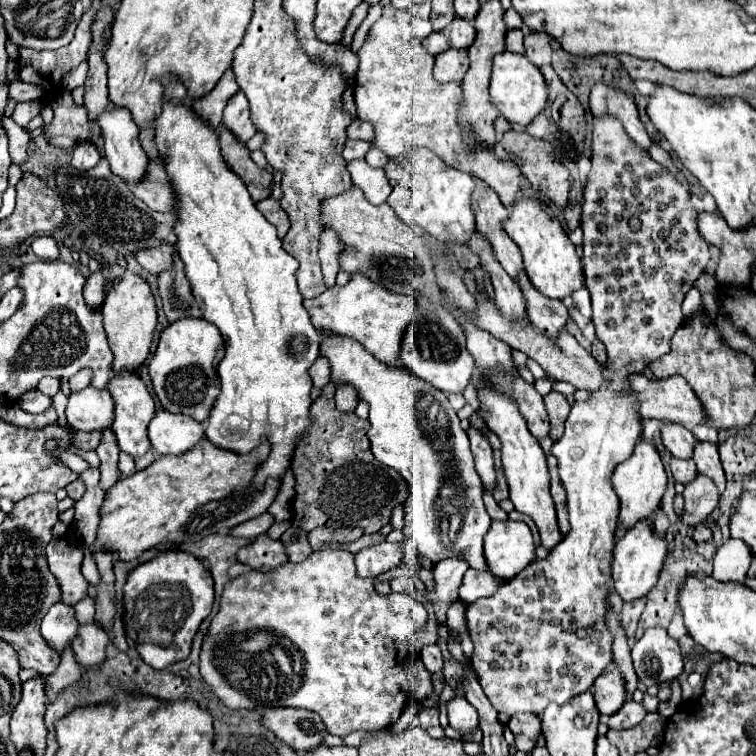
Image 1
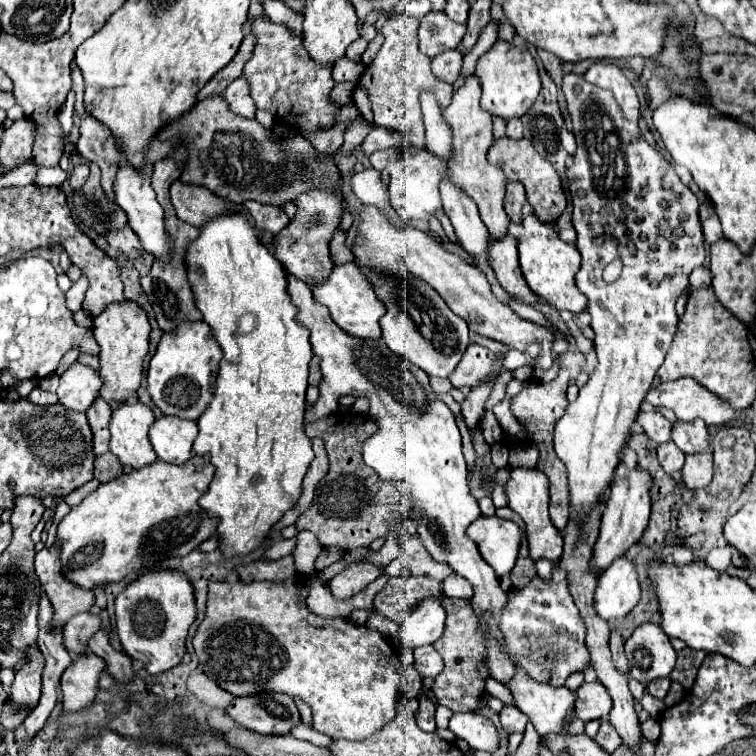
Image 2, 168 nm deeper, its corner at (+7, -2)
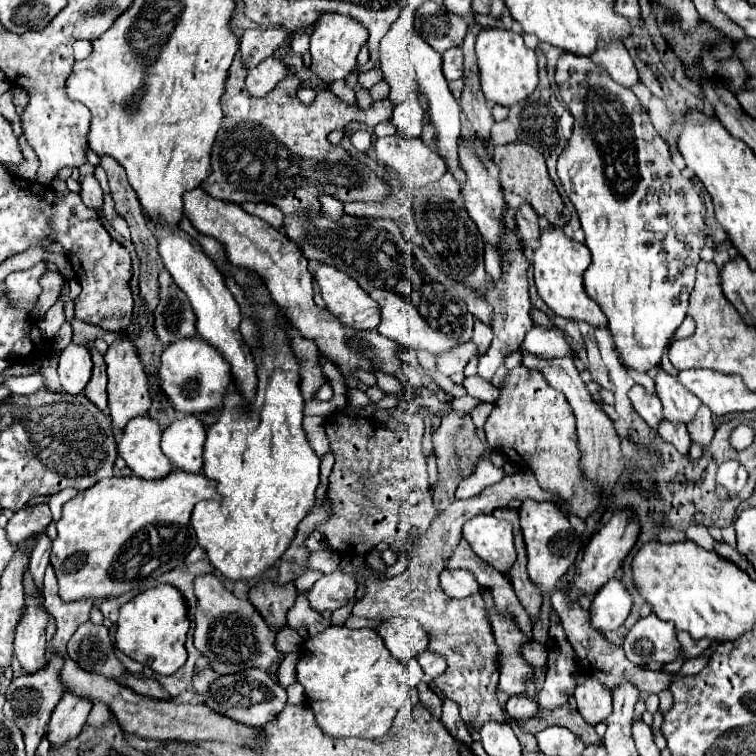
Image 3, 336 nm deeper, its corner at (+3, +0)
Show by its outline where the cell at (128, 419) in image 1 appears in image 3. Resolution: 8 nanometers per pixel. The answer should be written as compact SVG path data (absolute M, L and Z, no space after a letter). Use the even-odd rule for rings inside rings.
M142 415L130 419L118 441L118 455L126 461L134 475L142 479L160 479L174 467L160 449L162 429L156 419Z

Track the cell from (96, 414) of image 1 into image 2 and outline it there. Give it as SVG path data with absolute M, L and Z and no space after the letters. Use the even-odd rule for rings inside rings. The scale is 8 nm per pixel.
M74 361L60 375L60 385L58 385L56 393L64 407L76 409L76 411L86 411L92 405L92 401L96 401L100 385L102 385L102 381L92 367Z

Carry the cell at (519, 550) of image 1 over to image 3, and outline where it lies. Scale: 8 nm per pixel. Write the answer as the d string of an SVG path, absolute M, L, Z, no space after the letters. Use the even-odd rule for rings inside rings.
M478 515L464 523L462 537L470 543L472 551L490 563L496 571L508 573L516 561L516 547L512 525L494 515Z

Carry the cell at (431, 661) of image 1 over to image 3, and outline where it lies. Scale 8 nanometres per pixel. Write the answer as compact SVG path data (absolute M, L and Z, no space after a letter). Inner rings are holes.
M428 649L418 655L418 663L420 663L420 667L422 667L424 675L426 675L426 681L436 679L436 677L442 675L444 669L448 667L448 665L446 665L446 659L444 659L442 655L436 655L436 653L428 651Z

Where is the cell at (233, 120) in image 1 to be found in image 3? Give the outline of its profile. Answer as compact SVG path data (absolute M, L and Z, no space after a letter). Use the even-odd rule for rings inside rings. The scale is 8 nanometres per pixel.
M268 57L246 73L246 89L254 97L268 95L284 77L284 63L278 57Z

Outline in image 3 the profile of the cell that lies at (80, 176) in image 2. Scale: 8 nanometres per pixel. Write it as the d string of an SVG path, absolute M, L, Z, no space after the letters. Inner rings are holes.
M86 175L82 181L80 181L82 189L80 189L80 197L82 201L90 207L90 209L96 209L96 207L102 207L102 189L96 181L94 175Z

